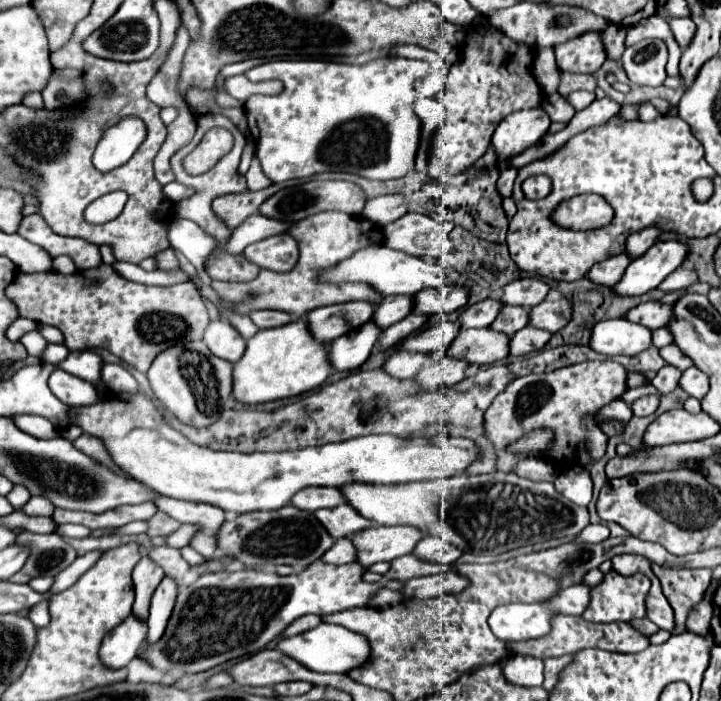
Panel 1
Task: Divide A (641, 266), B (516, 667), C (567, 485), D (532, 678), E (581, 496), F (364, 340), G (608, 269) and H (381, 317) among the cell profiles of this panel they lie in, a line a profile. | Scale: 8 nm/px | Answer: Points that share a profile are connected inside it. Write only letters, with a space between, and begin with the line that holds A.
A
B D
C E
F
G
H

